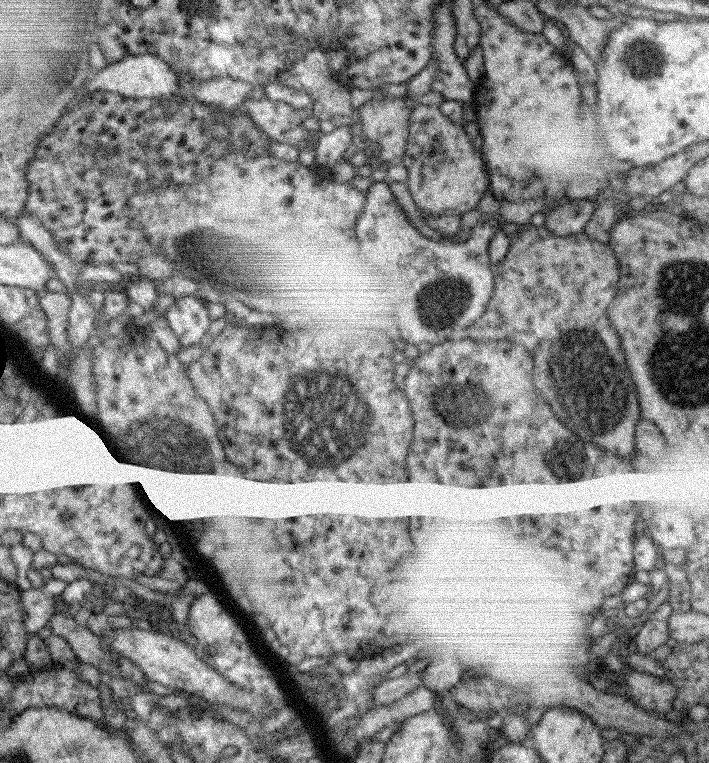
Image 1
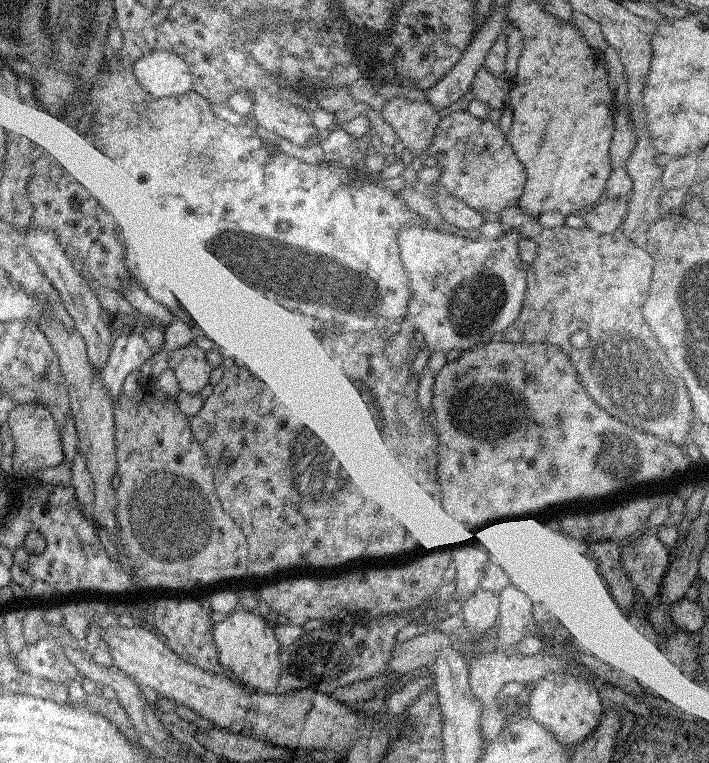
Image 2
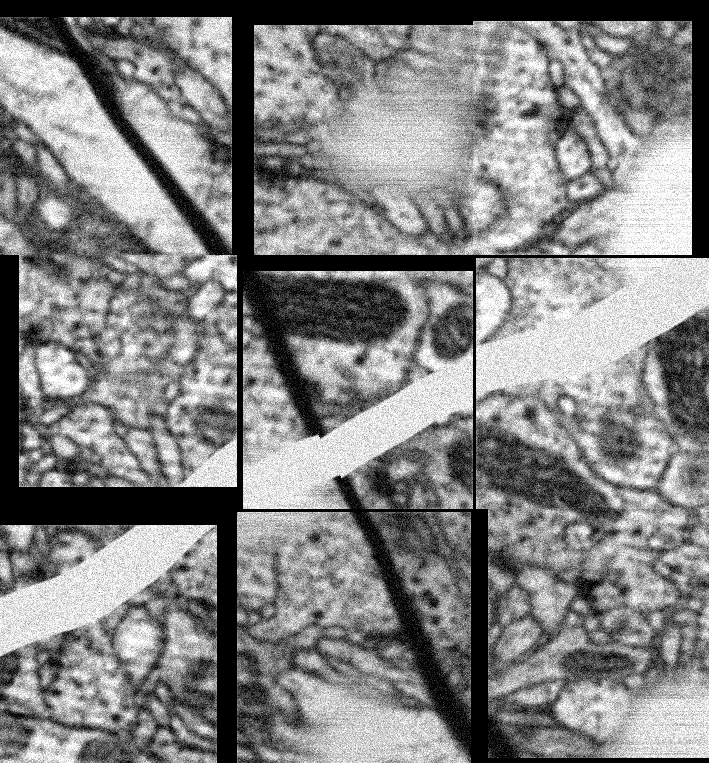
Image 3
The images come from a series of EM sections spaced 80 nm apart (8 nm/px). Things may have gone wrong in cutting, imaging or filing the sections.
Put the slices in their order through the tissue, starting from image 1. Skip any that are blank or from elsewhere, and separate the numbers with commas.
1, 2, 3

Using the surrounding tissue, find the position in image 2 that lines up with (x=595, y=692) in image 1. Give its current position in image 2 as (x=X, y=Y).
(x=591, y=666)

